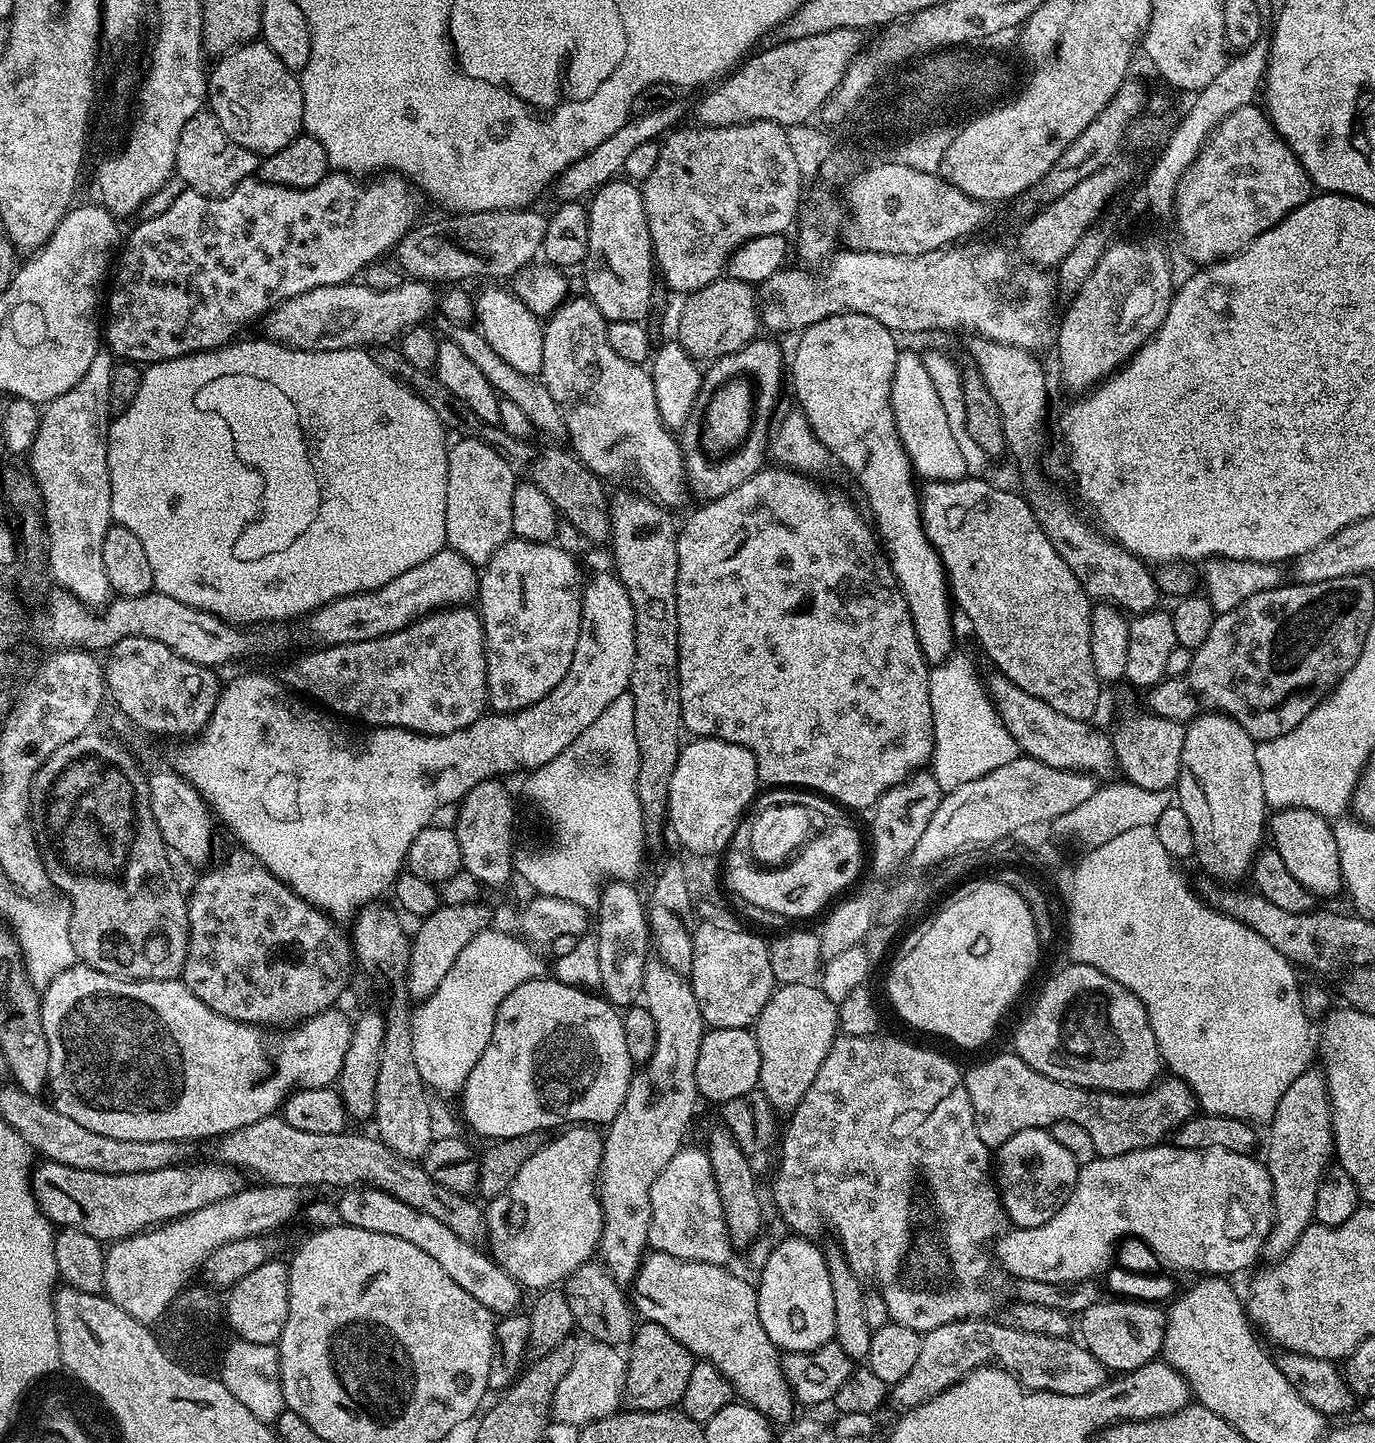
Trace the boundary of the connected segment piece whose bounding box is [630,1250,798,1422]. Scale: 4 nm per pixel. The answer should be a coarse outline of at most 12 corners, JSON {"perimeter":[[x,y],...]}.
{"perimeter":[[649,1251],[630,1303],[769,1421],[798,1405],[755,1287]]}

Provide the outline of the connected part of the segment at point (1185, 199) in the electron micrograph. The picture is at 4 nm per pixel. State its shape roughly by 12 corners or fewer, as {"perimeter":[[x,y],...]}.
{"perimeter":[[1259,107],[1208,136],[1176,187],[1197,266],[1314,192]]}

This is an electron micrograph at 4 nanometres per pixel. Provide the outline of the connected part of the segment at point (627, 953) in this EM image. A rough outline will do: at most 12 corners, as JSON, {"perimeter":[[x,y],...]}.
{"perimeter":[[608,880],[594,909],[599,991],[635,1005],[650,959],[646,900]]}

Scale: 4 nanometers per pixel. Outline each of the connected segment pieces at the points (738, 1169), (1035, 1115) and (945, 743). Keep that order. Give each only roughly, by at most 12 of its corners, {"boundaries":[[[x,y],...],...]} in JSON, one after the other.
{"boundaries":[[[723,1126],[706,1151],[733,1249],[761,1235],[749,1153]],[[1015,1054],[963,1078],[978,1138],[1001,1148],[1065,1120],[1097,1156],[1165,1143],[1198,1112],[1184,1080],[1075,1088]],[[976,668],[928,674],[941,793],[1021,755]]]}

